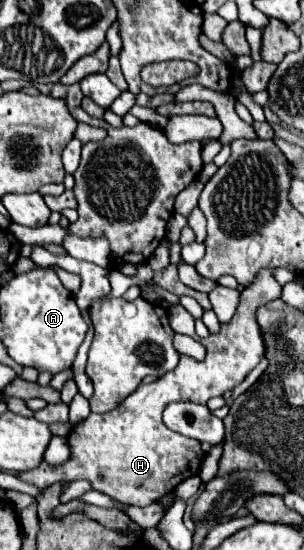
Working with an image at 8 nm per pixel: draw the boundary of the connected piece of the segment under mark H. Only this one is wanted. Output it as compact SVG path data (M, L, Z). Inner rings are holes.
M260 270L256 280L252 280L252 284L242 292L242 300L232 322L224 324L220 334L210 334L208 338L196 336L195 320L184 310L184 306L170 306L168 318L172 330L192 336L202 346L206 346L206 360L196 362L188 356L182 356L180 364L172 372L152 384L140 384L138 390L115 409L106 414L90 414L68 434L68 464L60 464L60 468L40 464L36 472L24 472L20 478L42 490L56 482L88 480L94 490L122 504L148 506L172 492L182 480L196 476L204 456L200 442L164 428L162 410L166 404L176 400L194 400L198 404L206 404L210 398L222 396L224 392L238 386L264 354L264 340L260 326L254 320L254 312L262 304L276 300L280 292L282 286L274 280L272 270Z

